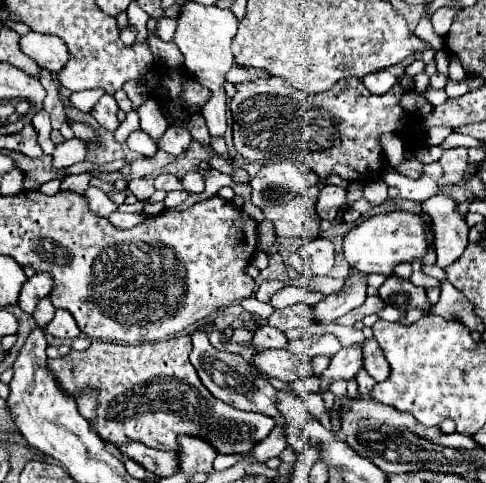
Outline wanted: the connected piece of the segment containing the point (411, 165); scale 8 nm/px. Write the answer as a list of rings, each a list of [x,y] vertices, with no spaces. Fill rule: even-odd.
[[[405,159],[399,169],[397,169],[401,175],[407,175],[411,179],[419,179],[423,175],[423,163],[419,163],[417,159]]]

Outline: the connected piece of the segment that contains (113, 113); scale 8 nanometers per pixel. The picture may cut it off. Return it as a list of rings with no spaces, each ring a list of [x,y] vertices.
[[[103,95],[97,101],[97,105],[93,107],[93,111],[91,111],[91,115],[97,119],[97,123],[103,125],[111,133],[115,133],[117,127],[121,125],[117,113],[119,113],[119,107],[117,107],[117,103],[115,103],[115,99],[111,95]]]

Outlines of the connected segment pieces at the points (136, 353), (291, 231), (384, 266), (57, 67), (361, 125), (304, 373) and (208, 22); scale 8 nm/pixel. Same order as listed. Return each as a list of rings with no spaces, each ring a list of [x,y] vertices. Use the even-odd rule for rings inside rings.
[[[177,335],[167,341],[143,343],[143,345],[121,345],[121,343],[103,343],[93,341],[87,351],[71,351],[63,359],[49,359],[51,371],[55,371],[57,381],[65,391],[75,395],[83,387],[99,389],[99,411],[95,421],[95,431],[101,439],[111,445],[119,445],[131,439],[137,439],[153,449],[179,449],[179,437],[199,437],[207,441],[219,455],[247,455],[257,443],[261,443],[277,425],[273,417],[261,413],[243,413],[219,399],[215,399],[207,387],[203,387],[195,367],[189,363],[191,353],[191,335]]]
[[[299,199],[261,209],[265,219],[275,225],[275,235],[279,237],[301,237],[315,239],[321,233],[321,219],[315,211],[315,203],[303,203]]]
[[[389,211],[373,215],[347,233],[343,241],[345,259],[361,273],[393,275],[399,263],[411,263],[413,259],[423,259],[431,249],[431,241],[427,241],[427,229],[433,233],[433,223],[427,225],[427,219],[429,217],[425,213],[411,213],[411,211]]]
[[[27,33],[21,37],[21,51],[29,55],[39,67],[49,69],[51,73],[59,73],[67,59],[71,57],[67,43],[57,35],[43,33]]]
[[[281,77],[245,81],[235,87],[237,87],[237,95],[229,103],[231,113],[233,113],[235,149],[251,163],[255,161],[267,161],[267,163],[301,161],[319,175],[319,187],[325,185],[329,175],[339,175],[345,181],[363,181],[363,183],[379,179],[385,169],[385,151],[381,147],[383,133],[401,133],[405,145],[413,151],[425,145],[425,131],[421,127],[419,117],[415,115],[411,117],[411,113],[401,105],[403,95],[413,91],[413,89],[405,89],[401,85],[401,79],[385,95],[369,93],[359,79],[351,79],[351,77],[341,79],[329,91],[315,93],[315,95],[297,91],[289,81]]]
[[[287,349],[257,351],[251,359],[251,365],[269,377],[291,381],[291,383],[297,379],[311,377],[311,357],[293,355]]]
[[[195,1],[185,3],[179,15],[179,27],[175,31],[173,41],[185,55],[185,67],[191,73],[191,77],[199,83],[203,83],[207,89],[211,89],[211,97],[201,109],[201,115],[207,121],[207,129],[211,135],[221,137],[227,129],[227,95],[225,95],[225,75],[233,67],[233,51],[231,51],[231,39],[237,33],[237,17],[231,9],[219,9],[219,7],[207,7],[199,5]]]

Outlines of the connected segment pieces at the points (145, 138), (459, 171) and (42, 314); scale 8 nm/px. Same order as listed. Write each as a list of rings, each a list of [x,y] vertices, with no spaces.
[[[137,129],[135,133],[131,133],[131,135],[127,137],[127,147],[129,147],[131,151],[137,151],[137,153],[145,155],[145,157],[155,155],[155,151],[157,151],[157,147],[155,147],[155,143],[151,141],[151,137],[149,137],[147,133],[143,133],[141,129]]]
[[[449,147],[443,151],[439,159],[445,175],[439,179],[439,187],[457,183],[463,179],[463,171],[467,169],[467,149],[465,147]]]
[[[51,297],[39,299],[37,309],[35,309],[35,313],[33,313],[35,323],[39,323],[41,327],[45,327],[45,325],[53,319],[53,313],[55,313],[55,307],[53,307],[53,303],[51,303]]]

